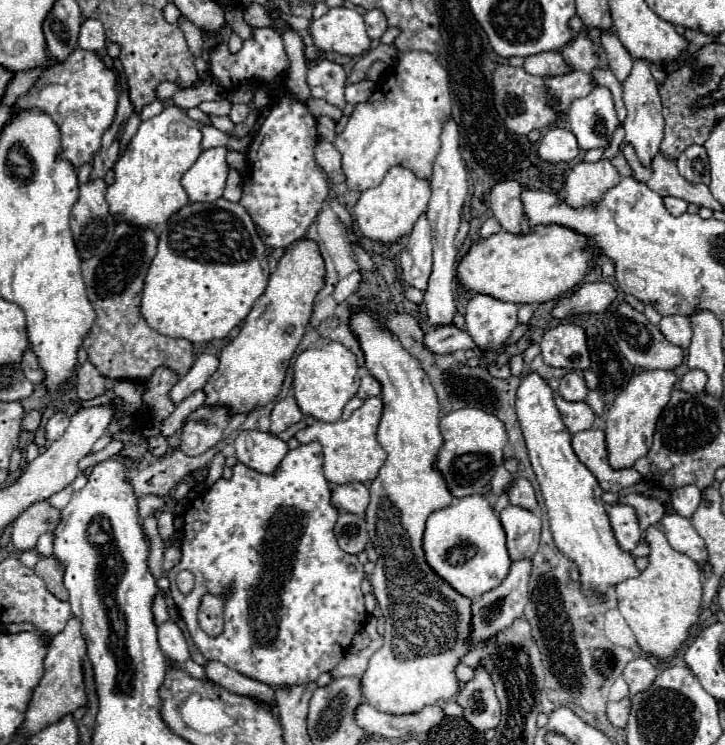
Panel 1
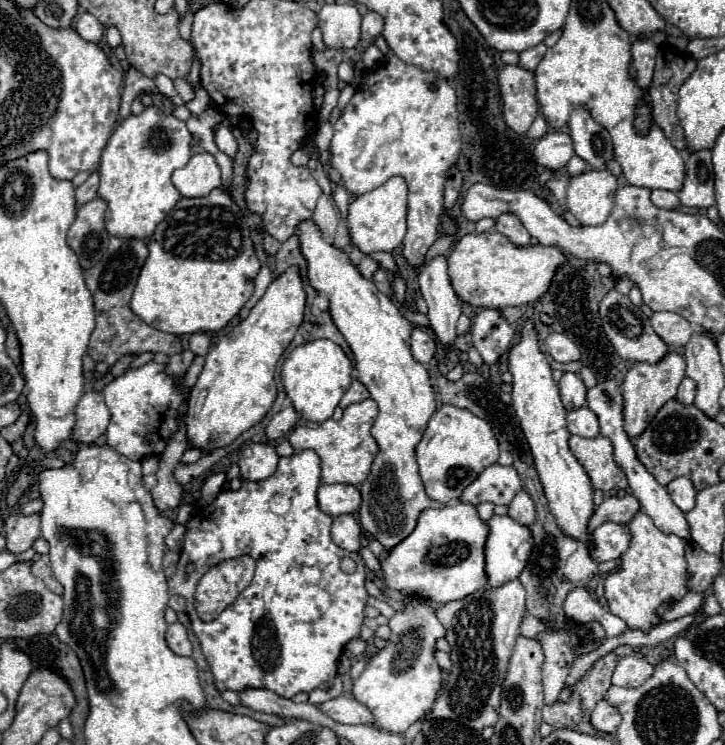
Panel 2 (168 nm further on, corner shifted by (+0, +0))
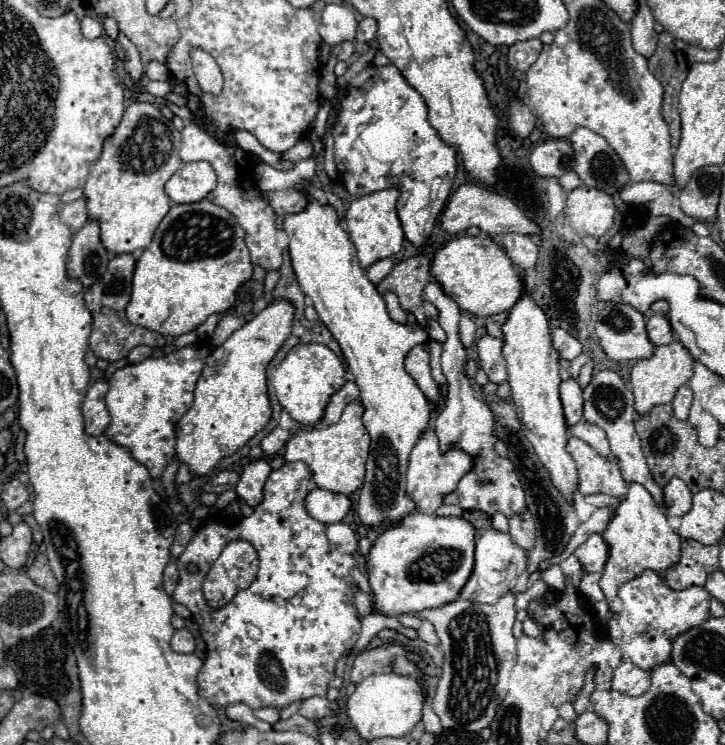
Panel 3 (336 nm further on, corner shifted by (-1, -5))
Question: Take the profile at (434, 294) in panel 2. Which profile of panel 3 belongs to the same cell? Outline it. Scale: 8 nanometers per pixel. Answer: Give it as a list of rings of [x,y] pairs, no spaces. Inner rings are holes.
[[[437,282],[427,284],[423,300],[437,306],[439,324],[447,332],[447,342],[443,344],[443,354],[441,354],[441,366],[443,366],[443,374],[447,378],[447,394],[445,394],[445,406],[441,408],[441,412],[435,420],[435,434],[439,438],[441,452],[447,452],[455,446],[455,448],[467,452],[469,456],[473,456],[471,472],[467,472],[463,476],[463,480],[459,482],[455,492],[447,494],[443,498],[443,504],[457,504],[463,510],[479,510],[479,512],[485,512],[487,516],[501,512],[507,518],[511,518],[511,516],[515,516],[527,508],[525,492],[523,492],[523,486],[517,478],[513,462],[509,458],[497,456],[497,452],[493,450],[497,436],[493,432],[495,430],[495,416],[491,412],[491,406],[485,400],[475,396],[475,392],[471,390],[471,384],[465,376],[467,354],[465,354],[465,348],[459,340],[459,328],[457,328],[459,318],[461,318],[461,310],[441,290],[441,286]]]

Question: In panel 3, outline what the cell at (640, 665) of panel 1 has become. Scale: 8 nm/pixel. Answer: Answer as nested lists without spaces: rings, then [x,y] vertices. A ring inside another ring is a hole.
[[[623,660],[613,674],[613,690],[629,694],[629,696],[641,696],[651,686],[651,672],[637,668],[633,662]]]

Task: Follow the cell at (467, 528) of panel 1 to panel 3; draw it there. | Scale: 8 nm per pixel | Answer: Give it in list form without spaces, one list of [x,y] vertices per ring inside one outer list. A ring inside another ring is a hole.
[[[411,512],[399,520],[399,524],[391,524],[383,534],[373,542],[365,570],[371,584],[371,594],[375,602],[375,612],[387,616],[401,616],[409,612],[421,612],[427,608],[439,608],[443,604],[453,602],[473,570],[475,554],[475,528],[465,518],[441,518],[435,514]]]

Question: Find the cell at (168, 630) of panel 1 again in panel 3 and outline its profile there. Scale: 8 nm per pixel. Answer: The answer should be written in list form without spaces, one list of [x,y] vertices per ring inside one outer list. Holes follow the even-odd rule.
[[[181,628],[181,630],[175,630],[173,638],[171,638],[171,648],[175,652],[181,652],[181,654],[187,654],[187,652],[193,652],[195,650],[195,640],[191,636],[191,632],[187,628]]]

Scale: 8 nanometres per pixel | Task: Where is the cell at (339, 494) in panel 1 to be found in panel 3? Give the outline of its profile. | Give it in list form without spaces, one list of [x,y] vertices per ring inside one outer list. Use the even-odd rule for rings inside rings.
[[[315,488],[305,498],[305,508],[311,518],[323,524],[341,522],[351,508],[351,500],[345,494],[335,494],[329,490]]]

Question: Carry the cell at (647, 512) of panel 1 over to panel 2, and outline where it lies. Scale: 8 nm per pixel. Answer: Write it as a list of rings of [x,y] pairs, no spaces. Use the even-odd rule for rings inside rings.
[[[622,495],[622,497],[608,497],[602,505],[598,505],[598,509],[594,511],[592,519],[590,519],[590,531],[594,527],[600,527],[606,521],[618,521],[618,523],[628,523],[630,519],[634,519],[634,515],[642,509],[642,505],[638,503],[638,499],[634,499],[634,495]]]

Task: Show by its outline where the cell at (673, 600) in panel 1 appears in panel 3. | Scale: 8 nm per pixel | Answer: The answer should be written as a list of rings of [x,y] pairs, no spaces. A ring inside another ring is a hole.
[[[631,482],[627,496],[621,498],[617,506],[613,506],[613,516],[609,526],[603,532],[603,538],[607,540],[609,546],[609,558],[603,568],[603,576],[599,580],[599,586],[611,606],[613,612],[621,610],[619,598],[617,598],[617,588],[625,584],[627,580],[639,576],[643,570],[651,568],[659,574],[663,574],[675,560],[679,560],[679,548],[681,548],[681,538],[671,530],[667,524],[667,516],[663,508],[653,500],[653,496],[641,486]]]

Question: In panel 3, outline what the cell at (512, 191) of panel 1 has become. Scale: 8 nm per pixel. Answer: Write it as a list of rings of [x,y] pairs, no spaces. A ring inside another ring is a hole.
[[[511,232],[511,234],[497,236],[495,240],[497,240],[497,244],[499,244],[501,248],[505,248],[507,256],[509,256],[509,258],[513,260],[513,264],[517,264],[523,272],[535,270],[539,249],[529,236],[513,234],[513,232]]]

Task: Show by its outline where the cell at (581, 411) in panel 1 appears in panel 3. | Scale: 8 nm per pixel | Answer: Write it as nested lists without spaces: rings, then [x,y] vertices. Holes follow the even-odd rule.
[[[579,422],[577,426],[571,428],[571,434],[581,438],[583,442],[587,442],[595,452],[599,452],[601,456],[605,456],[607,460],[613,460],[617,462],[617,458],[613,456],[611,448],[609,448],[609,442],[607,442],[607,436],[605,432],[599,428],[599,426],[593,426],[589,422]]]

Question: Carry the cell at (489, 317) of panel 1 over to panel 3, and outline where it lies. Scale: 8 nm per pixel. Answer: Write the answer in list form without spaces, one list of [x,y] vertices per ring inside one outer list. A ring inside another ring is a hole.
[[[483,336],[477,342],[479,366],[485,370],[489,380],[495,382],[495,384],[507,382],[507,368],[505,368],[505,360],[501,356],[501,348],[503,348],[503,340],[501,338]]]

